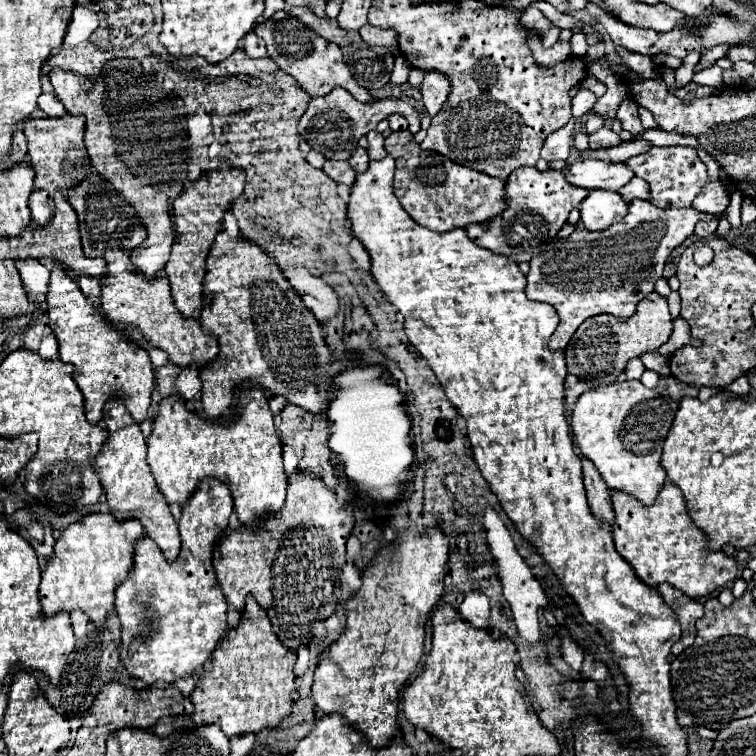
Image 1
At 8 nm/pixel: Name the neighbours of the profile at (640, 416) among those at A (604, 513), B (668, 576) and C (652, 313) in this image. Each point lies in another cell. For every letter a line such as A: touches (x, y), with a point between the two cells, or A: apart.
A: touches (596, 469)
B: touches (638, 499)
C: touches (603, 384)

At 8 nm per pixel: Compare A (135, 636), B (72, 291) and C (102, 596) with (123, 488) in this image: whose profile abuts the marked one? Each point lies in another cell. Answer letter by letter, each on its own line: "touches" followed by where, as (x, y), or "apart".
A: touches (174, 559)
B: touches (124, 406)
C: touches (128, 517)

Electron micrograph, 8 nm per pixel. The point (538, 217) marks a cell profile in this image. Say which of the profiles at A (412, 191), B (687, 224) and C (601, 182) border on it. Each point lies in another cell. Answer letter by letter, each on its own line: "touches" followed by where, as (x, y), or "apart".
A: touches (505, 199)
B: touches (541, 252)
C: touches (573, 184)

